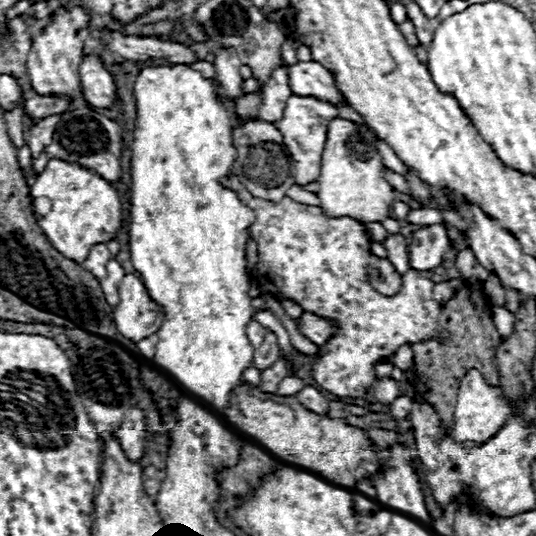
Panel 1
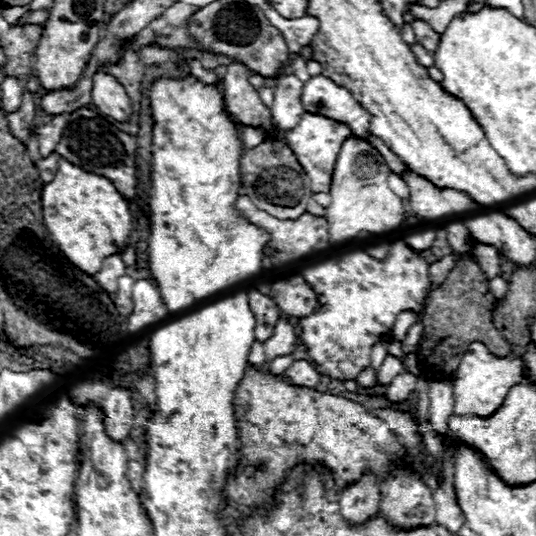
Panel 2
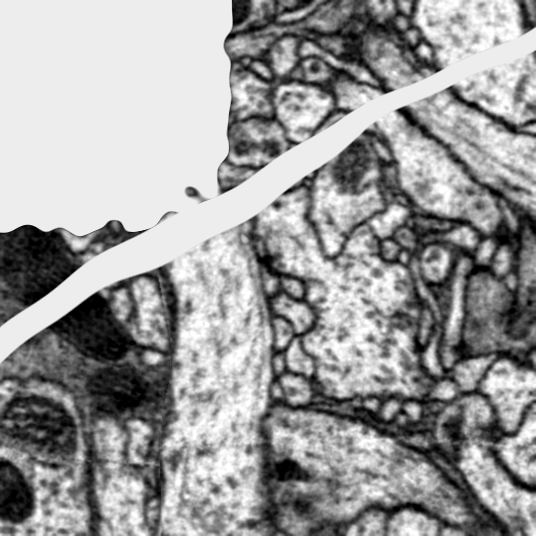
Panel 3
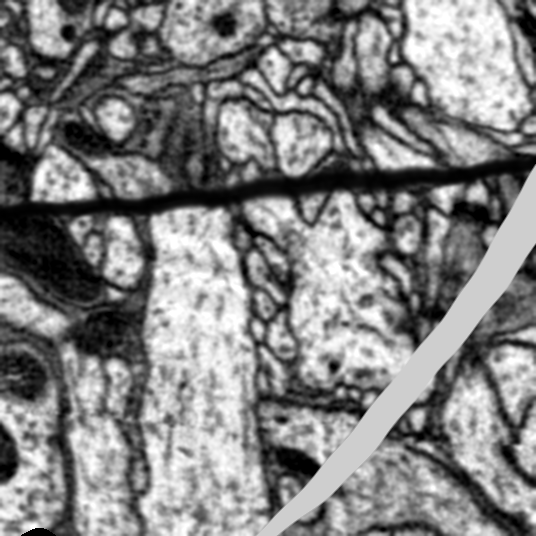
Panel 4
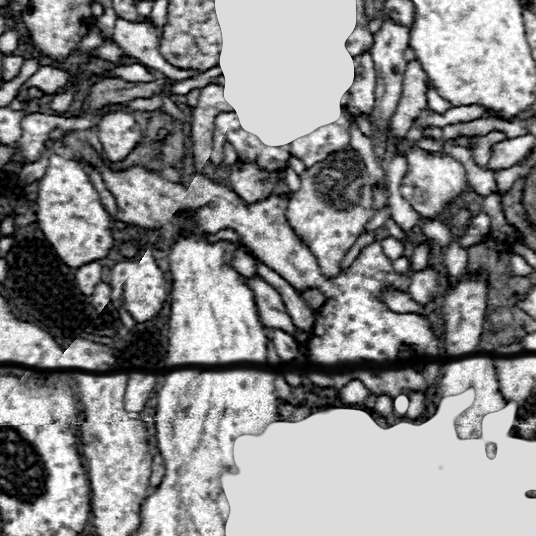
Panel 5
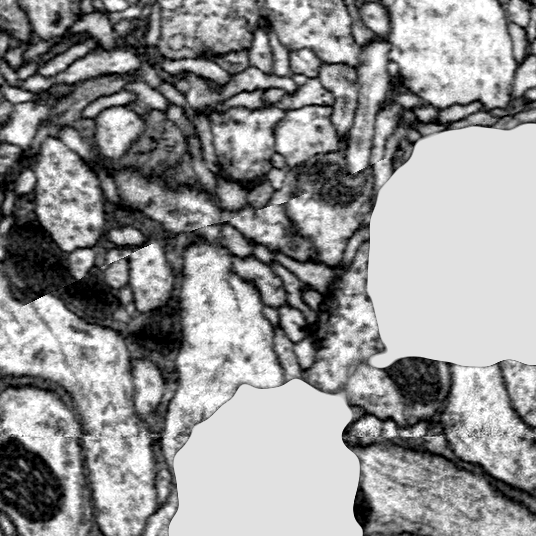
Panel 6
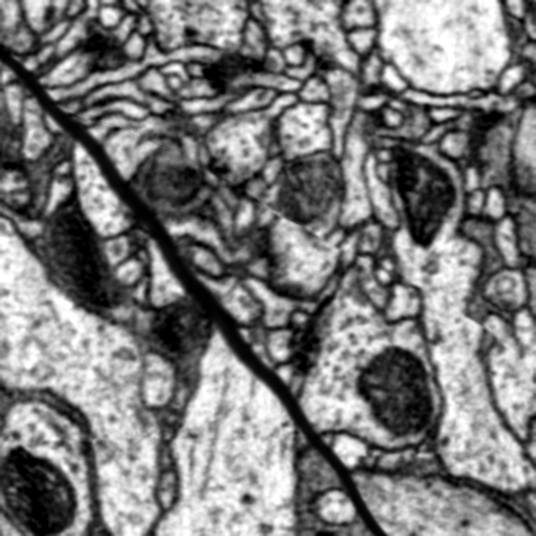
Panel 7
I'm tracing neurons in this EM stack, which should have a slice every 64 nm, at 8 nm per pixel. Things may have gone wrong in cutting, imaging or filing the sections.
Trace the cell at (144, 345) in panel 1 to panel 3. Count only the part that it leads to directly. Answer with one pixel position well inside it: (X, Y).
(152, 358)

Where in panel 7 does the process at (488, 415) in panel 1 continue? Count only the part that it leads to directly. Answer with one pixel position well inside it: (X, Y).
(513, 364)

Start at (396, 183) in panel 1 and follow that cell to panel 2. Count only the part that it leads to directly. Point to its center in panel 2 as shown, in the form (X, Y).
(395, 183)

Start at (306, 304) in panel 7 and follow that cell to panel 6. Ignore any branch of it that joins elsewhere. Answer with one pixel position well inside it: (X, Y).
(293, 287)

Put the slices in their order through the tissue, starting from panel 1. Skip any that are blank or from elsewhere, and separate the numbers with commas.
1, 2, 3, 4, 5, 6, 7

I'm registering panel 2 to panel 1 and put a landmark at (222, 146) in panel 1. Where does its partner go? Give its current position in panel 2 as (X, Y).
(236, 161)

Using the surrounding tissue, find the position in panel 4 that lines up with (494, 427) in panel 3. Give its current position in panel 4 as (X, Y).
(495, 424)

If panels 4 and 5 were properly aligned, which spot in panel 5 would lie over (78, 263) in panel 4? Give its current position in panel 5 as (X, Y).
(89, 313)

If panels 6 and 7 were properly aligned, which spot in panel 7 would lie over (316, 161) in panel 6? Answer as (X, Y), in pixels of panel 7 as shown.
(311, 156)

